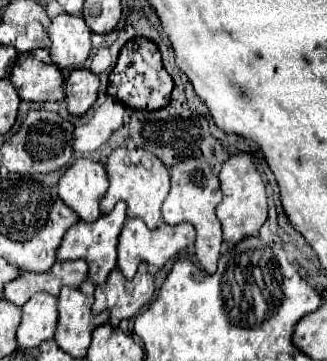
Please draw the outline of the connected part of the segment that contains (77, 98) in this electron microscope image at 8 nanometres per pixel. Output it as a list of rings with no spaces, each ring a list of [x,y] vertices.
[[[73,68],[65,82],[67,110],[77,116],[85,114],[97,100],[97,88],[99,88],[97,74],[93,74],[89,68]]]

